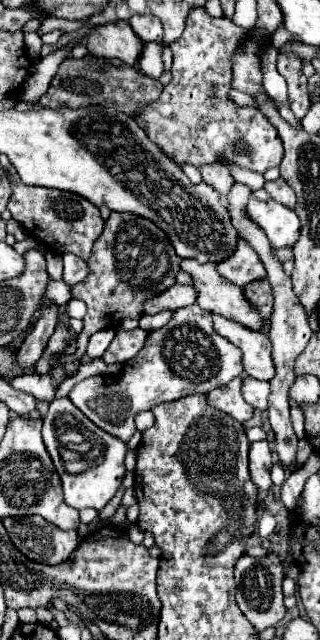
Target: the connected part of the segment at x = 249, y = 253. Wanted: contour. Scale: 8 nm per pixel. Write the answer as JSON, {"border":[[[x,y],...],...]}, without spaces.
{"border":[[[238,239],[234,253],[224,261],[216,263],[216,269],[220,275],[224,275],[224,279],[238,287],[244,287],[250,281],[266,277],[266,269],[258,259],[258,253],[244,239]]]}

